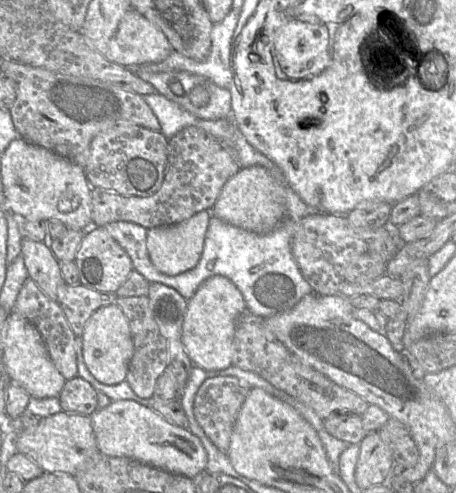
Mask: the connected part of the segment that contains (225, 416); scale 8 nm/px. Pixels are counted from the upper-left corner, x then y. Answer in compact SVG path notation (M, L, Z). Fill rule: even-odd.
M215 376L207 378L199 387L193 403L194 416L211 442L223 453L227 454L230 439L238 413L251 390L241 385L234 376Z

